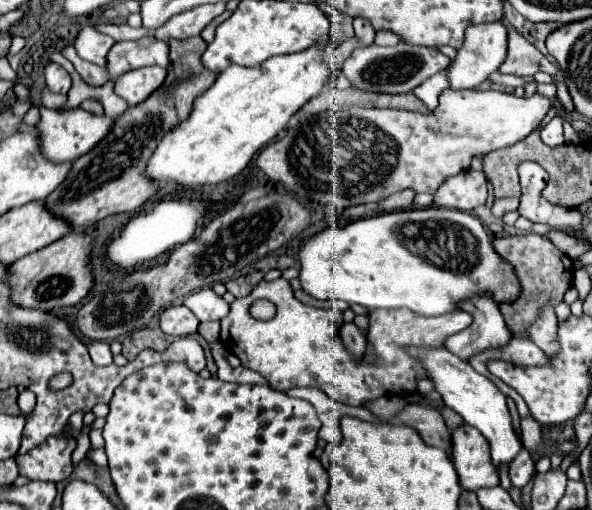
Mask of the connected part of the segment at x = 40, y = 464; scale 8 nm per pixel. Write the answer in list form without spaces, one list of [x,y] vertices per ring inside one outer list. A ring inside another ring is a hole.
[[[50,436],[34,450],[26,454],[16,454],[18,472],[28,480],[66,480],[70,476],[70,456],[74,448],[76,438]]]

